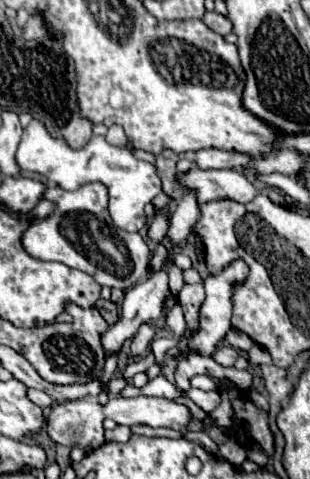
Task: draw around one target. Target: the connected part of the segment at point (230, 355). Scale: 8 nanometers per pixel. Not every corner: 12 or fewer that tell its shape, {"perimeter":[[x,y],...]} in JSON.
{"perimeter":[[222,345],[214,359],[220,365],[234,365],[238,351],[230,345]]}

